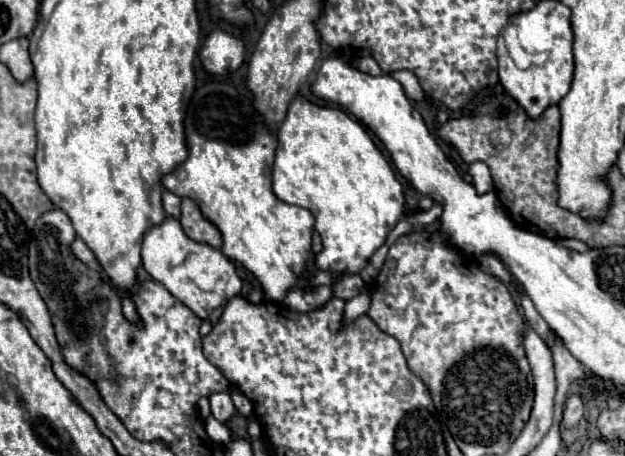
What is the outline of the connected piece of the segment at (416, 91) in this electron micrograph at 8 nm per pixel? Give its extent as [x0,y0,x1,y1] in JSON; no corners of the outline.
[393,71,423,101]

